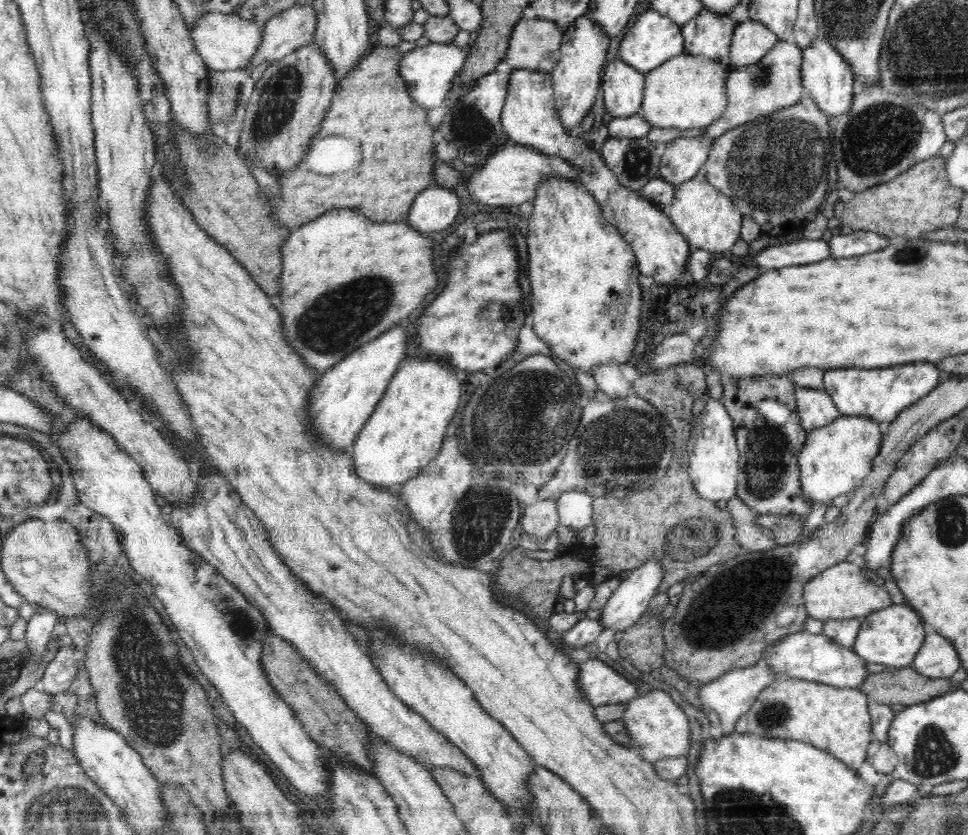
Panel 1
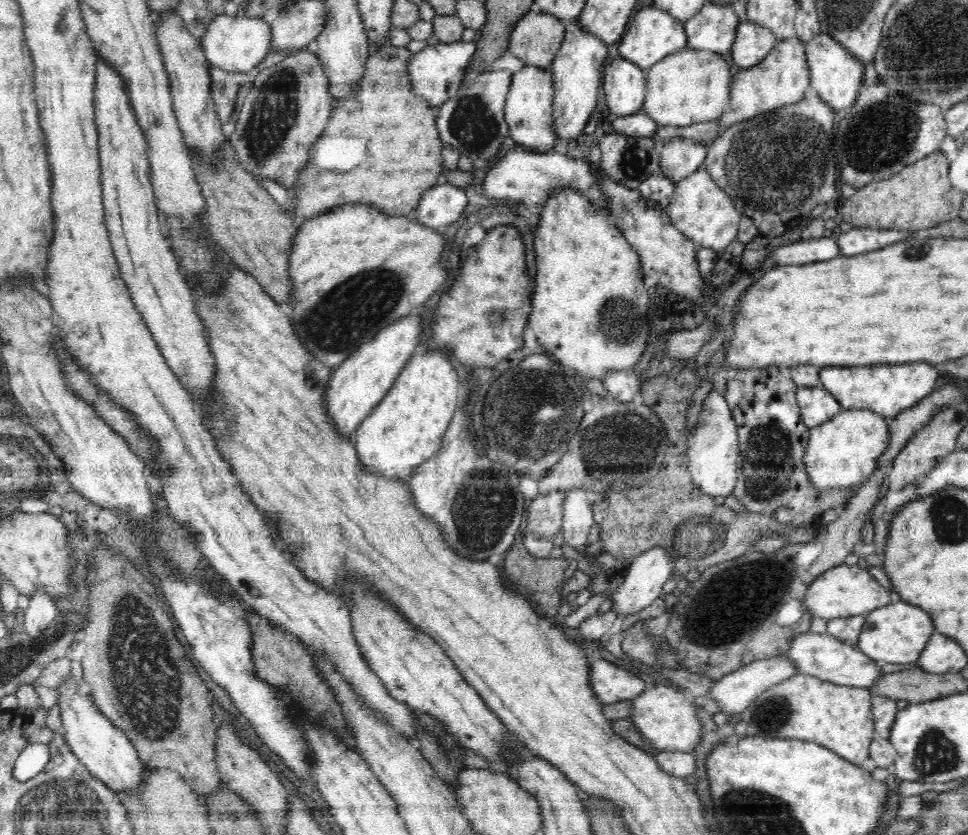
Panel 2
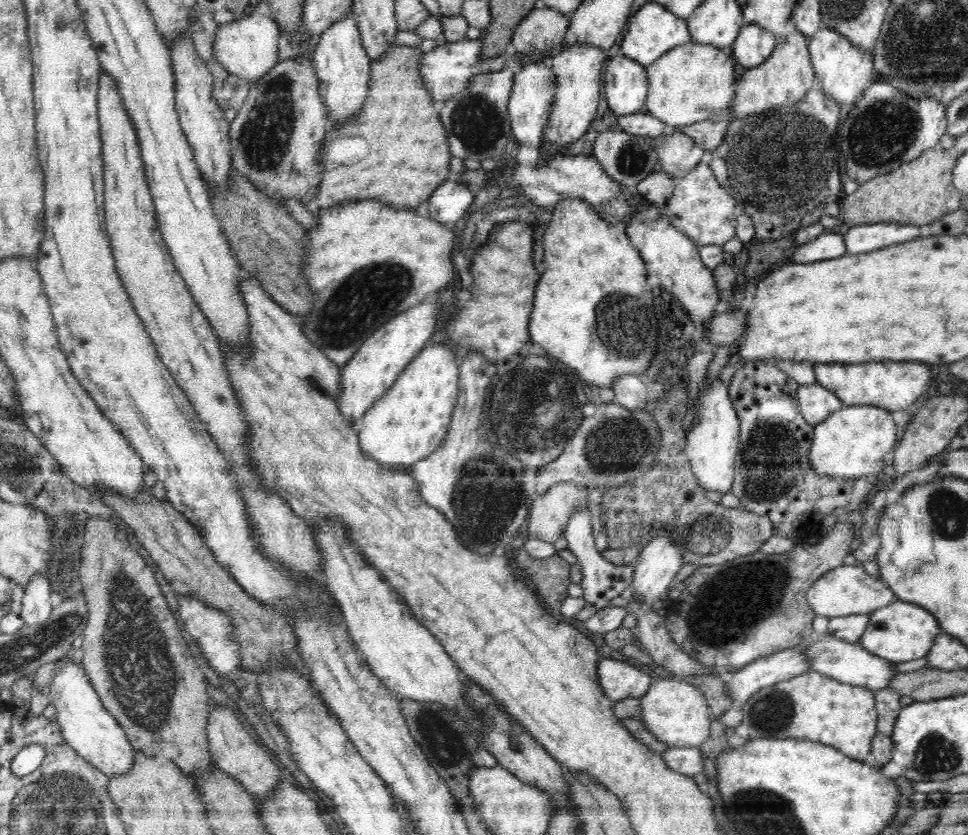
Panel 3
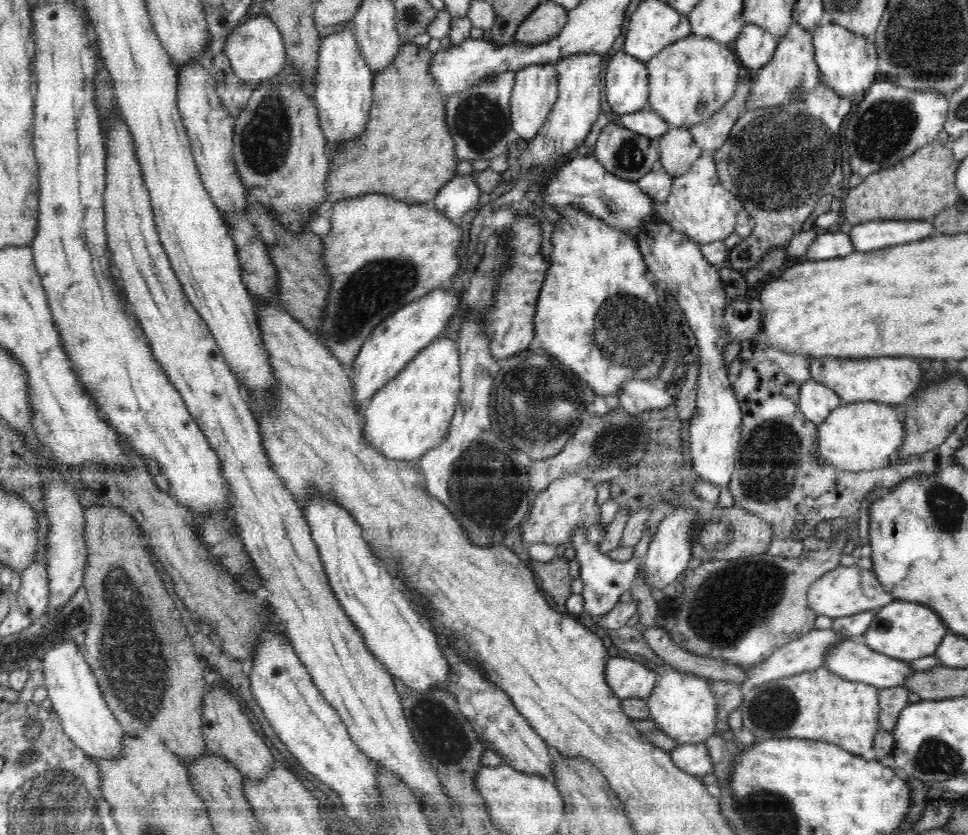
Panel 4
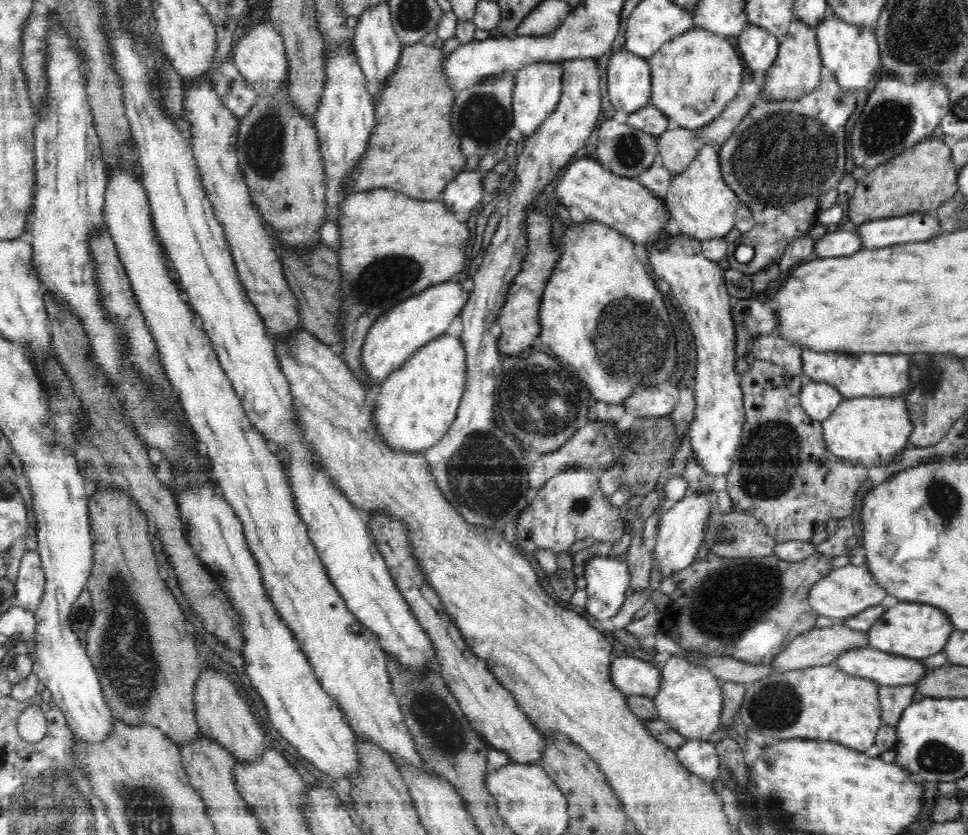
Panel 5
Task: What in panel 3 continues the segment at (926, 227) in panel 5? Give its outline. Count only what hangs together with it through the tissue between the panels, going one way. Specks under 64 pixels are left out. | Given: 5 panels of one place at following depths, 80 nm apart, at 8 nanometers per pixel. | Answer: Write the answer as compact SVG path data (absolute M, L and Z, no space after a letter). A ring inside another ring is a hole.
M865 223L851 227L848 233L844 234L844 243L848 254L862 254L890 244L907 243L920 238L920 234L920 228L912 224Z

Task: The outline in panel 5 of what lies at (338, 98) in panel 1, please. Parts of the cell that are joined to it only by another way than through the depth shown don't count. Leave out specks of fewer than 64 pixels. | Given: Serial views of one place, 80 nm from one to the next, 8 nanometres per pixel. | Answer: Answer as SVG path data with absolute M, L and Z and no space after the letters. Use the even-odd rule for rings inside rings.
M420 42L404 45L397 67L385 80L385 87L375 102L375 123L370 138L368 139L368 148L366 149L366 152L364 152L364 154L356 161L356 166L353 166L351 171L347 174L347 179L345 180L345 182L347 182L345 184L345 192L347 192L348 195L356 195L358 192L372 190L372 188L390 188L390 190L398 190L398 192L402 192L402 194L406 194L406 196L410 196L410 198L416 198L416 200L432 201L432 198L440 198L442 190L447 187L447 184L464 170L463 166L465 165L467 157L462 156L460 142L458 142L458 138L452 134L451 127L451 110L457 91L446 84L445 76L442 72L445 60L446 56L442 52L442 47L425 45Z

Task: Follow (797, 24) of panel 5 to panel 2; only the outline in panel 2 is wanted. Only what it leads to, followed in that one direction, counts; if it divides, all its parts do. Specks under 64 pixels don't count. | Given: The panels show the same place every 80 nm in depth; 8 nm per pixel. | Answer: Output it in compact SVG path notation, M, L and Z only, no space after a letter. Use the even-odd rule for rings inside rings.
M797 36L779 41L756 66L734 70L729 103L719 117L719 124L728 128L762 112L800 102L811 86L810 81L805 43Z

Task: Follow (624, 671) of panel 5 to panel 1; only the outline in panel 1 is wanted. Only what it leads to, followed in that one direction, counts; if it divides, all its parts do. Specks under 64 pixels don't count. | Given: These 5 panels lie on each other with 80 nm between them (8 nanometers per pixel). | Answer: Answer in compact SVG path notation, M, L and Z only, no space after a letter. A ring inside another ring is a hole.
M598 659L579 664L578 689L592 707L624 703L638 696L638 687Z

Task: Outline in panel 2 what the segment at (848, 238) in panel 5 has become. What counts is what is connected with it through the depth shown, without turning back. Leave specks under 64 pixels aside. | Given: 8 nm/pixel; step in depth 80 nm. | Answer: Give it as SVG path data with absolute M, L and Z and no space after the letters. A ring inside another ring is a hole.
M834 236L804 241L795 239L791 243L770 250L769 256L772 256L776 266L810 264L816 260L830 260L830 258L838 256L837 242L838 238Z

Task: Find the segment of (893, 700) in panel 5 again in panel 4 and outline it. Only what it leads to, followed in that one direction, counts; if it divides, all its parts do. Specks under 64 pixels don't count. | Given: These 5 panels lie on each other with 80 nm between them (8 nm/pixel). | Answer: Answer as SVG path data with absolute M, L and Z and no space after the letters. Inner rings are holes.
M894 686L879 690L879 728L893 732L903 709L909 705L910 691L902 686Z

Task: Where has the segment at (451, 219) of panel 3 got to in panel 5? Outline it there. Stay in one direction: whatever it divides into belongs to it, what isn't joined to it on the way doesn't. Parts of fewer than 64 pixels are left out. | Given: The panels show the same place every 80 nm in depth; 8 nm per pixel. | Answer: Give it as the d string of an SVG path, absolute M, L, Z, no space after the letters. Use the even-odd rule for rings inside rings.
M478 169L463 170L447 184L440 202L444 202L452 213L473 211L484 194L482 177Z

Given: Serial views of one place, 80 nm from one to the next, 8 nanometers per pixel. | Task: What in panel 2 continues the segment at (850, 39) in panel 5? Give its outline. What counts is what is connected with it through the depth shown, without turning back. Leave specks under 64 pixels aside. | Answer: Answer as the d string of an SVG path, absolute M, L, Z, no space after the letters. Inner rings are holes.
M821 32L813 36L810 42L805 43L805 55L807 56L811 87L826 104L830 105L832 110L848 111L856 102L859 90L864 86L863 74L866 66L837 40L834 40L829 34Z

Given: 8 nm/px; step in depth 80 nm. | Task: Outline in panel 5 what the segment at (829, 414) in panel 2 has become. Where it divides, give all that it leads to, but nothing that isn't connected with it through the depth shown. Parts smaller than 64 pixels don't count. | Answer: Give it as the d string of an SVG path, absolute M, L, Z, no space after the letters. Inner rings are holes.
M824 381L805 383L800 391L801 407L812 420L826 420L845 398L836 387Z

